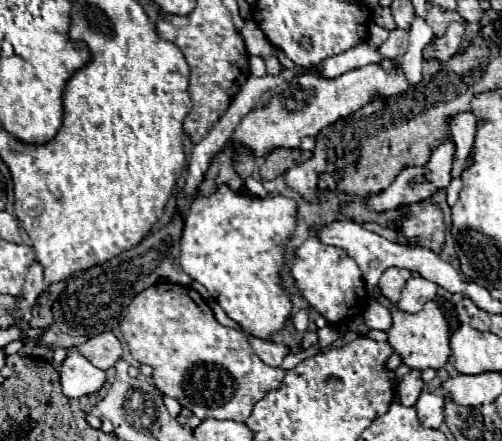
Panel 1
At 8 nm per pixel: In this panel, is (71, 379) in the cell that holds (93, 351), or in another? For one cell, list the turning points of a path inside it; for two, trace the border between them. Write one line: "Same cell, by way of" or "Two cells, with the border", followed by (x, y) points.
Two cells, with the border (76, 348), (79, 354), (87, 359), (87, 362), (106, 372)

